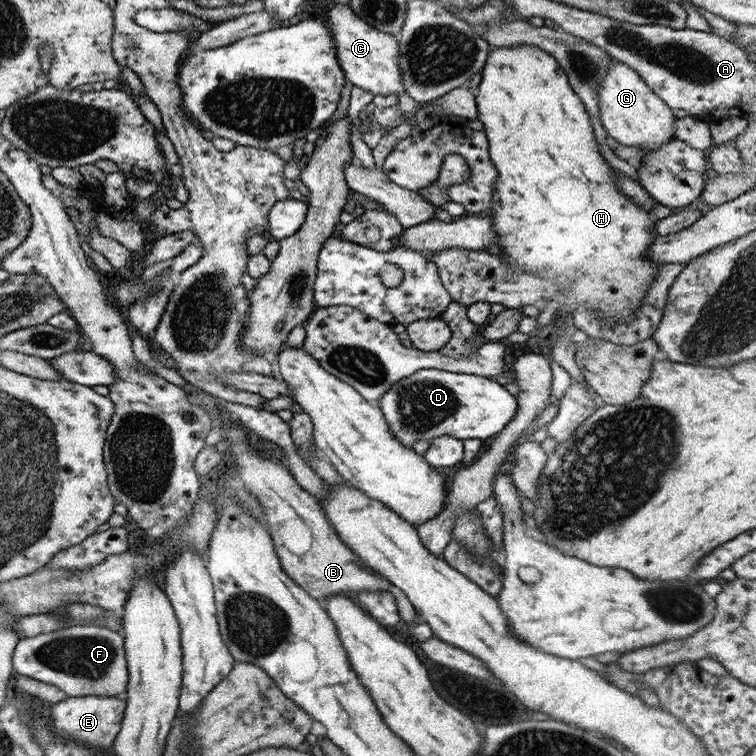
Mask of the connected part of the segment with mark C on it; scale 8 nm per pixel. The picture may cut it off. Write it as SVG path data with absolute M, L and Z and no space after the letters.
M343 1L336 2L333 7L329 7L327 12L327 22L329 23L330 34L334 41L336 58L343 72L347 83L351 83L353 87L357 86L367 90L374 96L389 96L394 94L396 97L403 92L403 83L401 82L401 72L398 68L398 43L391 34L377 31L377 29L365 24L363 20L359 20L359 16L348 7Z

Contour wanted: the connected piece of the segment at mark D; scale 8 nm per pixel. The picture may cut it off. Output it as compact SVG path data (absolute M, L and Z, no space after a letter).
M424 368L393 383L378 399L378 407L387 421L389 431L403 447L411 448L416 440L431 440L437 436L449 435L463 440L486 440L499 434L517 412L517 401L503 385L484 376L445 372L436 368Z

